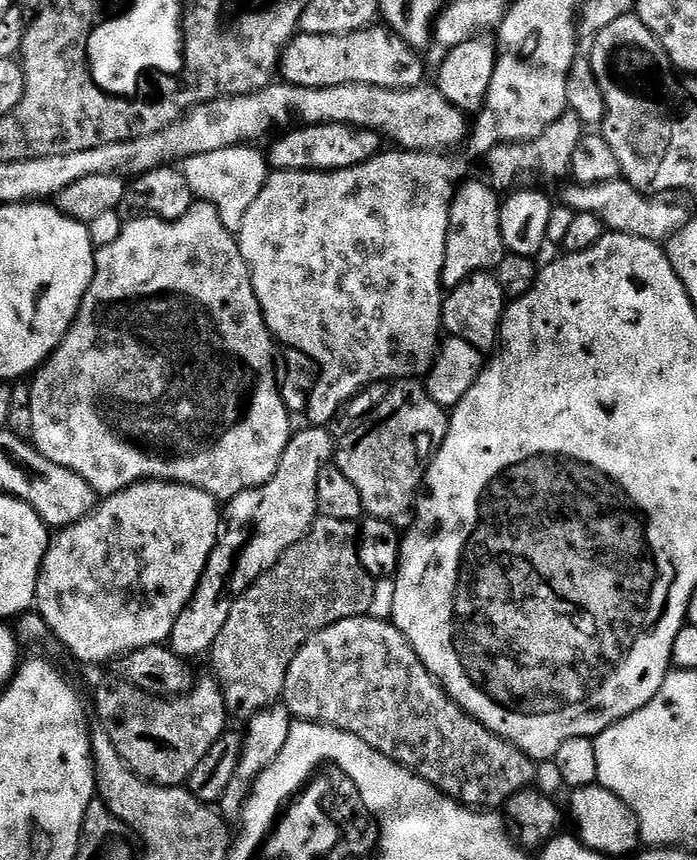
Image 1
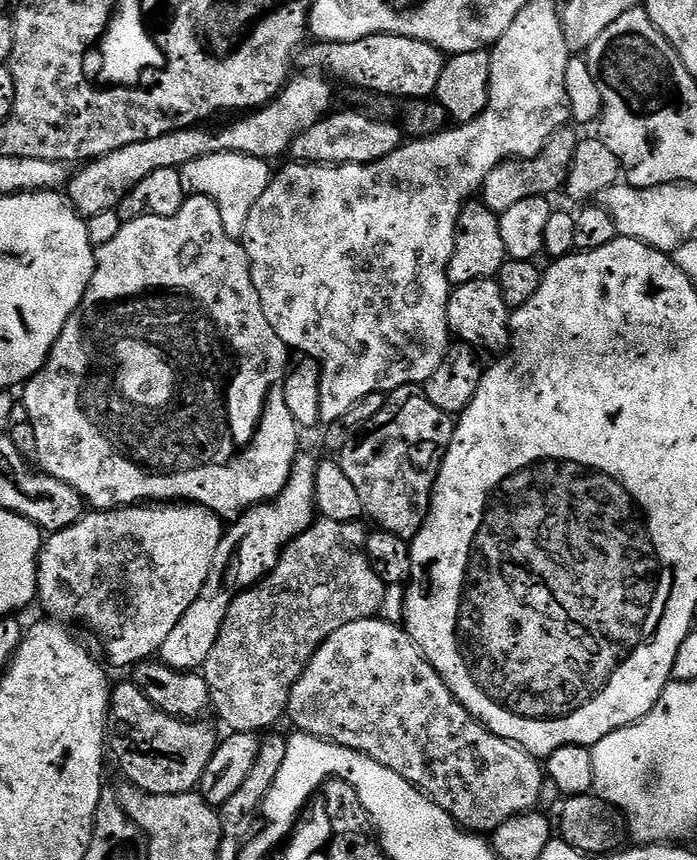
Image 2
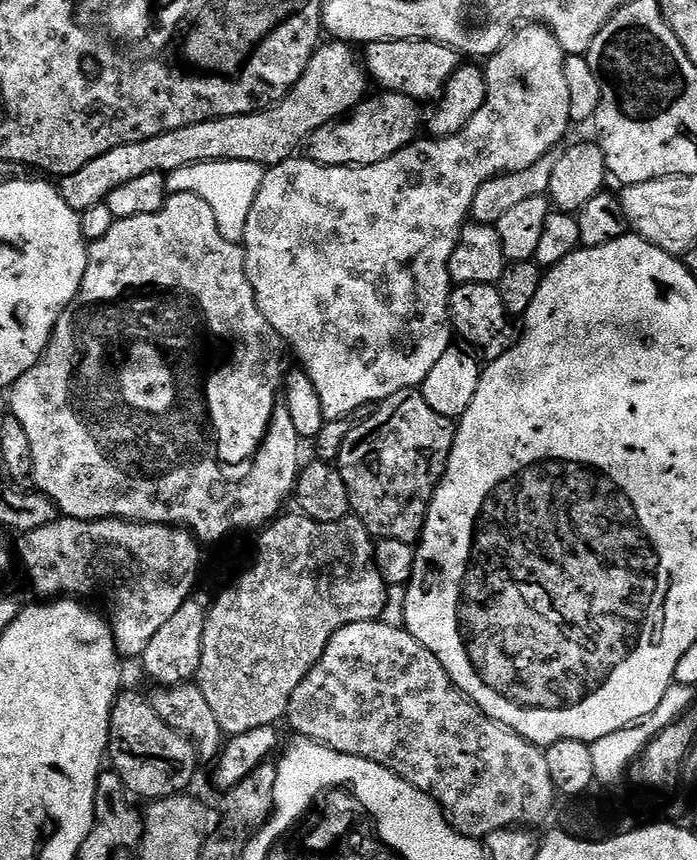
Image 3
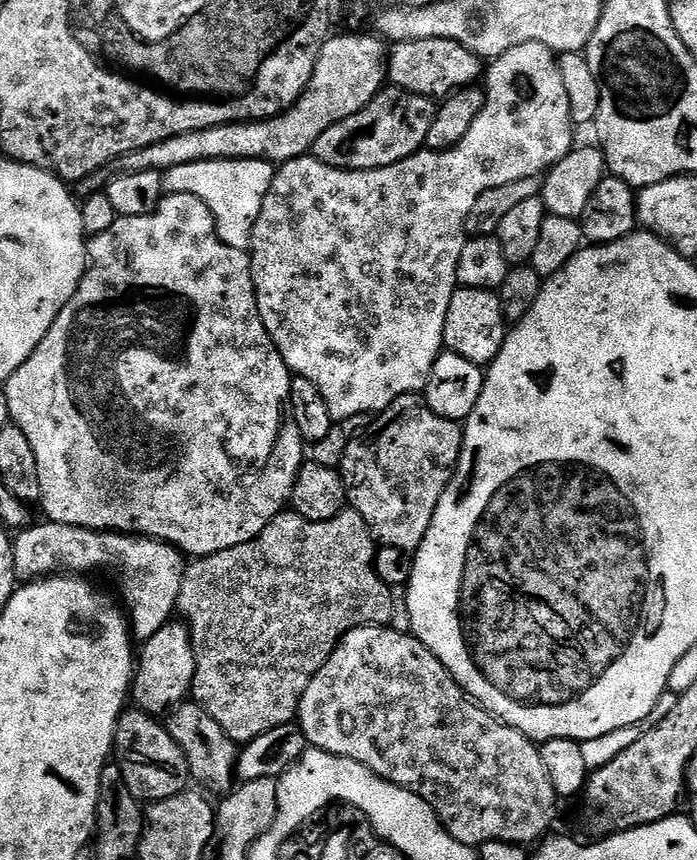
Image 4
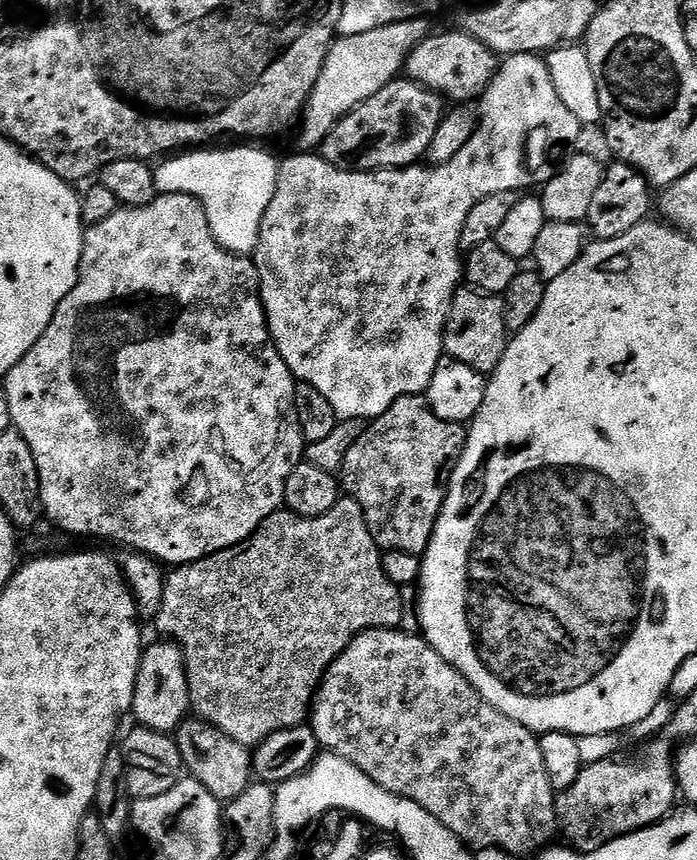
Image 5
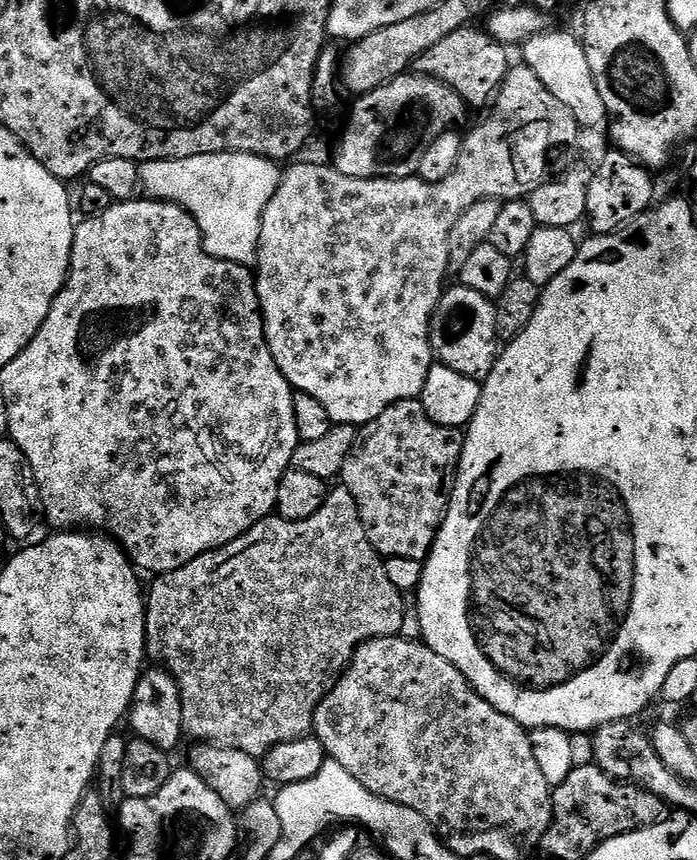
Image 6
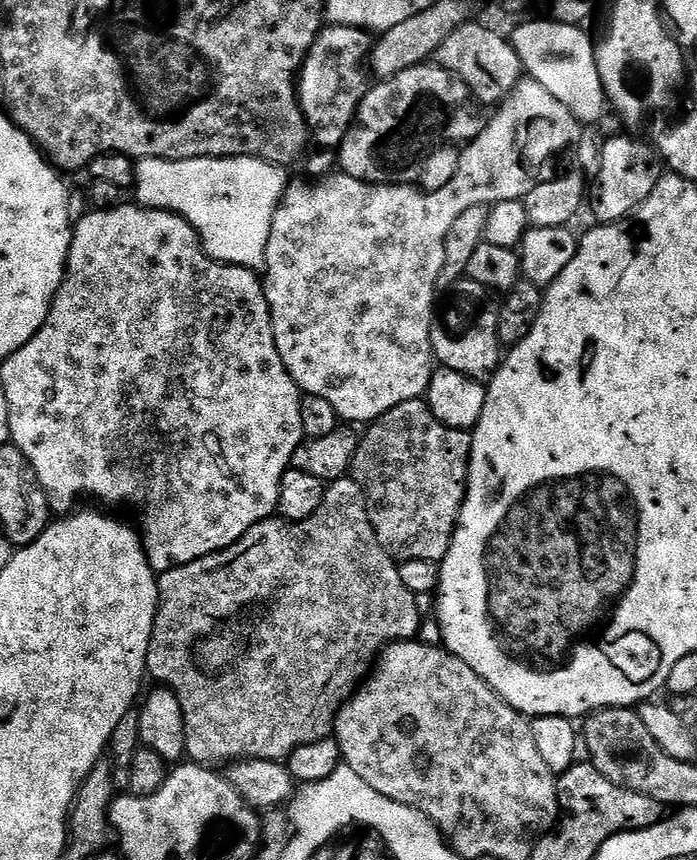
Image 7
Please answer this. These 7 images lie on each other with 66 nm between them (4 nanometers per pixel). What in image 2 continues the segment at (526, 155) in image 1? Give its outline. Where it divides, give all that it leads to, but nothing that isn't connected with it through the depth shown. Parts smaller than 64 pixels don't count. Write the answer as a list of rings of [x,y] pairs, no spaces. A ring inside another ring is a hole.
[[[572,126],[559,128],[546,142],[546,146],[534,158],[525,160],[506,160],[504,163],[494,166],[490,174],[486,174],[482,189],[482,203],[490,211],[497,214],[510,210],[517,202],[523,202],[525,198],[535,196],[551,197],[565,187],[568,179],[568,170],[572,165],[574,150],[578,143],[577,129]]]

